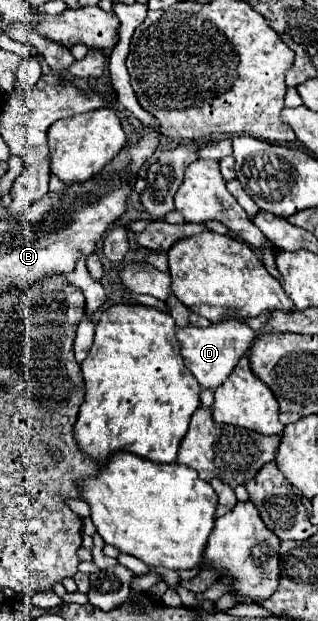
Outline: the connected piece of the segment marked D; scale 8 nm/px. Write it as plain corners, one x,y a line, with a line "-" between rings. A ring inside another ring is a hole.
230,316
226,322
220,322
208,328
196,328
196,326
176,328
176,338
182,344
184,364
192,372
192,376
198,380
200,388
216,390
216,386
220,386
232,374
236,362
248,354
252,340
256,338
256,332
248,328
244,320

